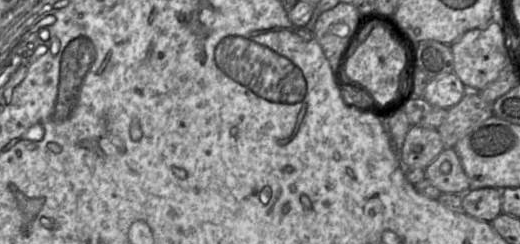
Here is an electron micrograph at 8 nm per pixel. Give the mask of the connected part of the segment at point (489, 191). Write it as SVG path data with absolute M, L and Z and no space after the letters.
M498 188L473 189L462 199L462 207L468 215L491 222L502 212L502 195Z

